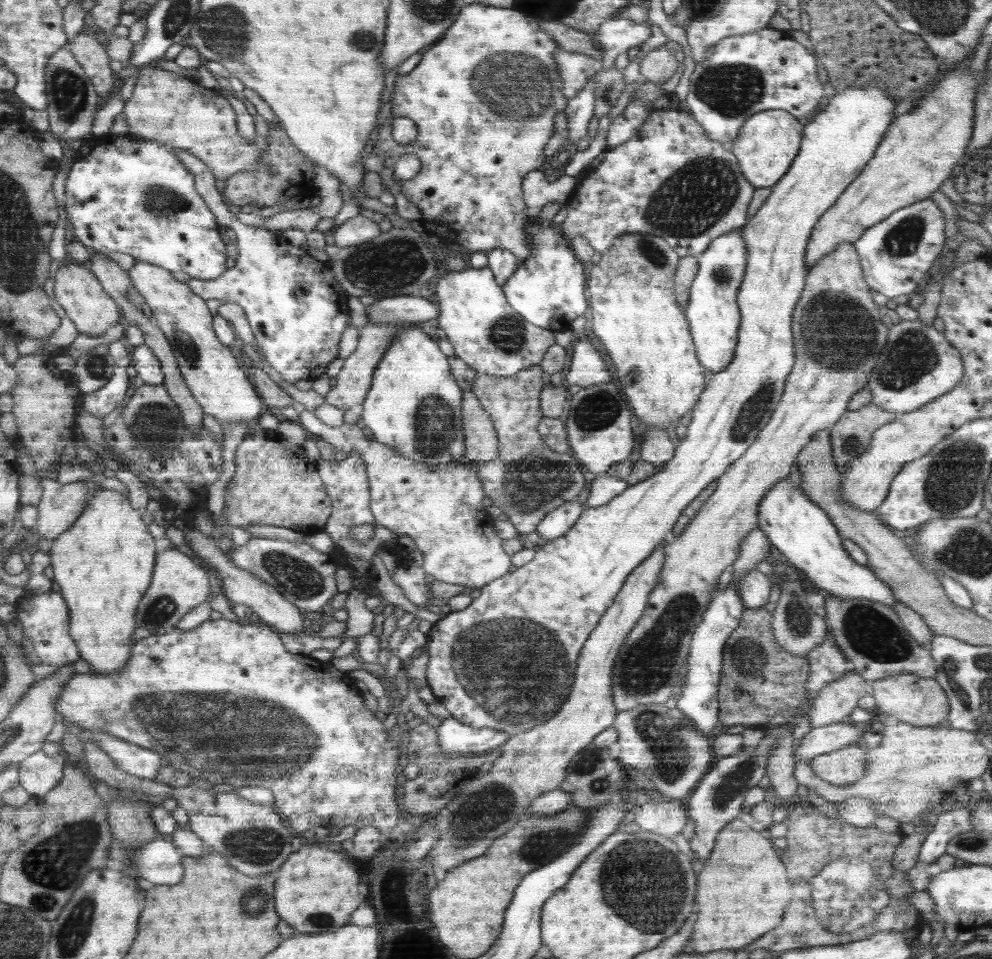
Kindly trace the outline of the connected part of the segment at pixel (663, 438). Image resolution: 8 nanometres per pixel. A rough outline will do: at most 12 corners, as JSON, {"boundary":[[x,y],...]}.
{"boundary":[[648,429],[640,459],[662,470],[675,444],[664,429]]}

